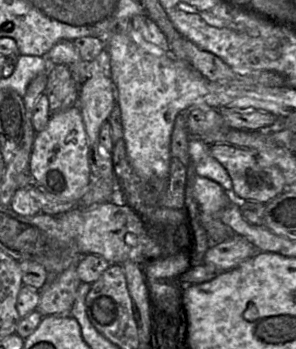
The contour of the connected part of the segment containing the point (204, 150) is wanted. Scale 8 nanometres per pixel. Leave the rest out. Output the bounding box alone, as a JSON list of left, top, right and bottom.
[189,138,234,199]

